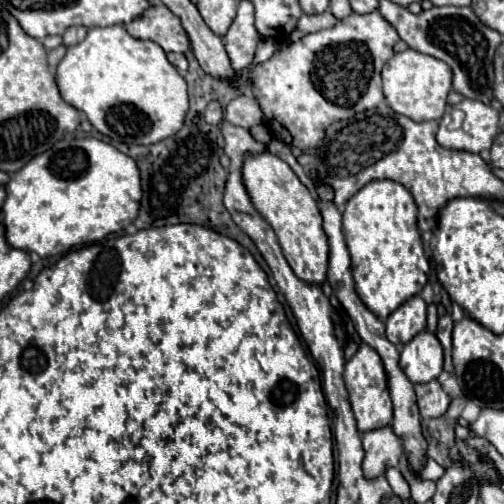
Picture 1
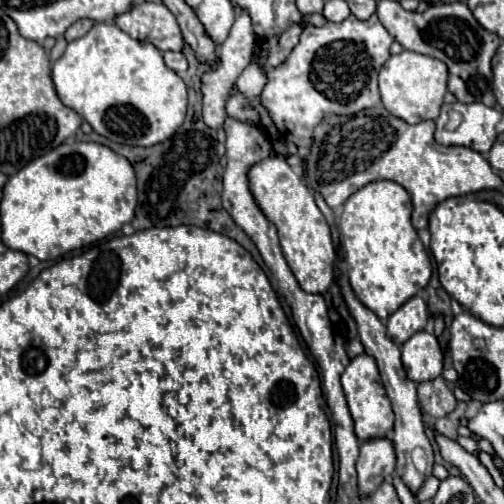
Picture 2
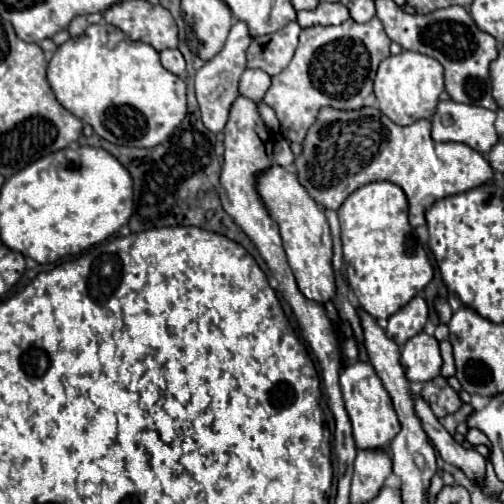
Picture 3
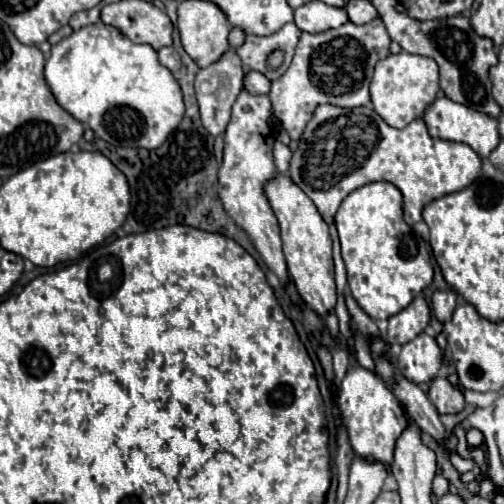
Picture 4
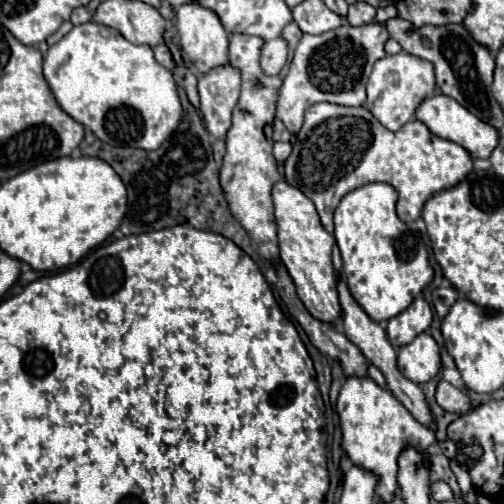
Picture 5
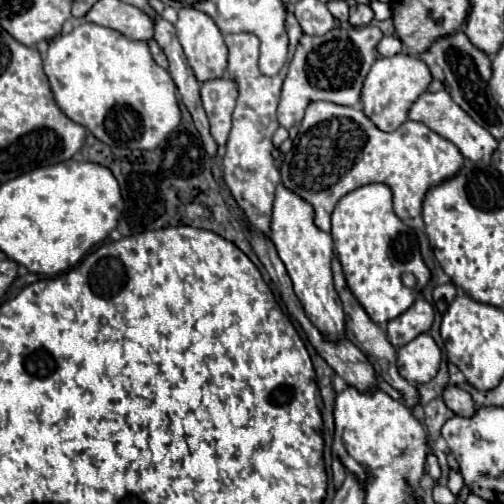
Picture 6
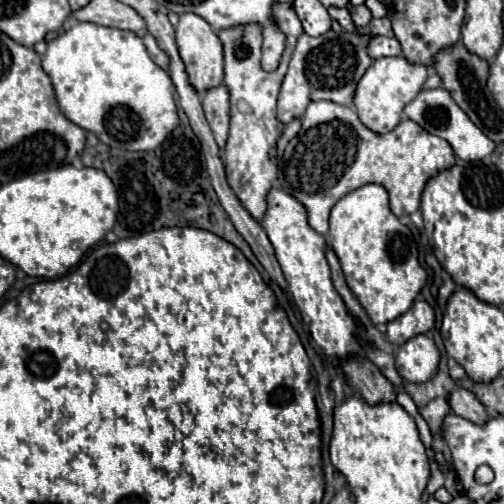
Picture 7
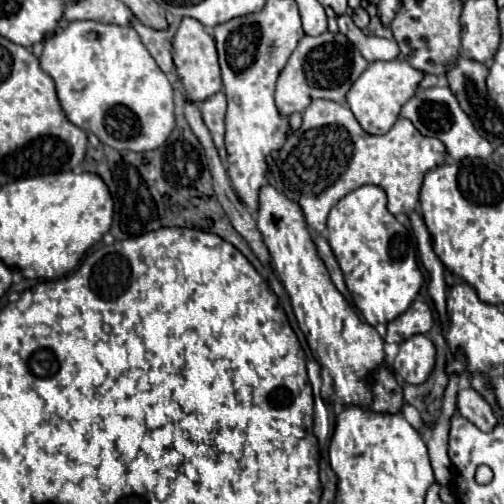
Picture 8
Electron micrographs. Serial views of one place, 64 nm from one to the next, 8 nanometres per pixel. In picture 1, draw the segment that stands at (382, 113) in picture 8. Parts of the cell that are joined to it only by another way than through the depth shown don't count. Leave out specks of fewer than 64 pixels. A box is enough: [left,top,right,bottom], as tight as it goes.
[382,48,452,122]

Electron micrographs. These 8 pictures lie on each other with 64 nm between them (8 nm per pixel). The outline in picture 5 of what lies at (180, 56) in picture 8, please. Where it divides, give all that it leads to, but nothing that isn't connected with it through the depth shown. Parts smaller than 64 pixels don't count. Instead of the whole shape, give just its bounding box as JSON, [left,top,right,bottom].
[176,4,230,74]

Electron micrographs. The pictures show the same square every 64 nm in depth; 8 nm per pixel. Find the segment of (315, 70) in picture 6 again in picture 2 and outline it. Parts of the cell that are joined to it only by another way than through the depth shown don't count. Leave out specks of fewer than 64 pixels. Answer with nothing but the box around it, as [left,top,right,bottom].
[260,14,394,146]

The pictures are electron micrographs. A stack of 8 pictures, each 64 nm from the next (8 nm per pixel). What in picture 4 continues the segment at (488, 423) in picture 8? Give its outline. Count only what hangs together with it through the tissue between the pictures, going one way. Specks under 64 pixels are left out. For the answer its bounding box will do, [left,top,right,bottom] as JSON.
[428,378,464,414]

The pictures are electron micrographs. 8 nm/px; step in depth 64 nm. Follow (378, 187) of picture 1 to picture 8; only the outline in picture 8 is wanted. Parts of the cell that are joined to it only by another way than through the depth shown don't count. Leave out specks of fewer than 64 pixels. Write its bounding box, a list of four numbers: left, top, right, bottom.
[328,186,424,326]

